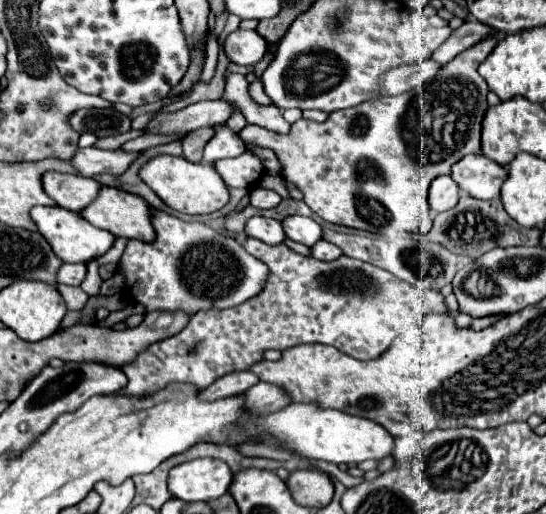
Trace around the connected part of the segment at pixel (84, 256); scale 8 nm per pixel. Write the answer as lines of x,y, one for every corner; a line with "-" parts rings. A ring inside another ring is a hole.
35,206
31,210
31,218
33,218
37,230
41,232
41,236
51,244
53,252
63,262
89,262
89,260
95,260
101,254
105,254
115,242
115,236
111,236
109,232
87,224
79,214
69,212
65,208
59,208
59,206
53,206
53,208

